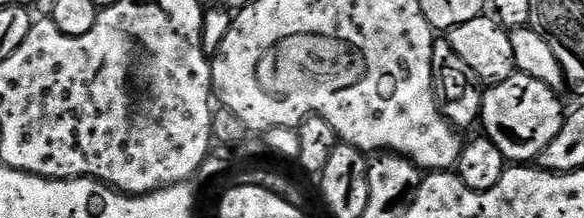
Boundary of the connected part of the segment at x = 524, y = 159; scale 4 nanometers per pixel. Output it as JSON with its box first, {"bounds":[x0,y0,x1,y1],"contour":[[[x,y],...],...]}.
{"bounds":[478,73,566,165],"contour":[[[517,73],[506,77],[506,81],[491,84],[484,91],[478,123],[484,126],[486,138],[502,149],[509,164],[528,165],[539,160],[542,149],[546,149],[546,145],[558,137],[558,129],[562,129],[566,107],[560,104],[560,98],[550,85]]]}

